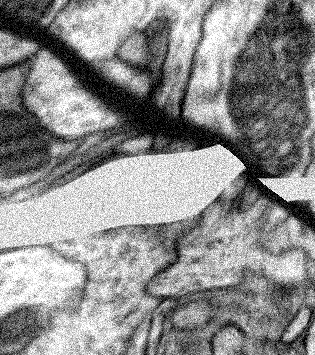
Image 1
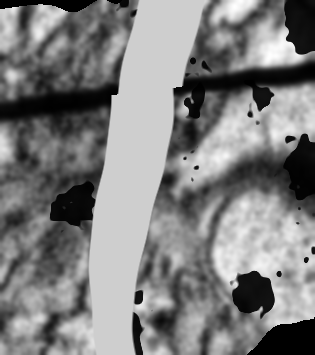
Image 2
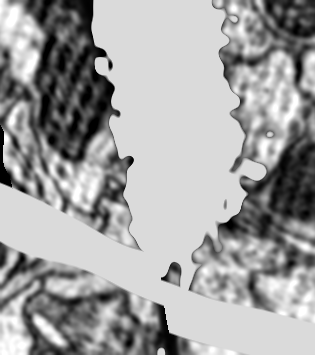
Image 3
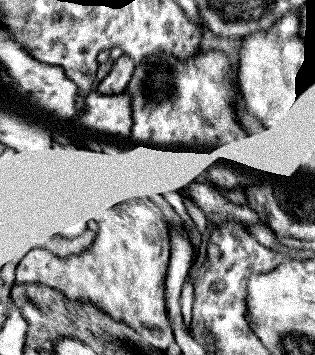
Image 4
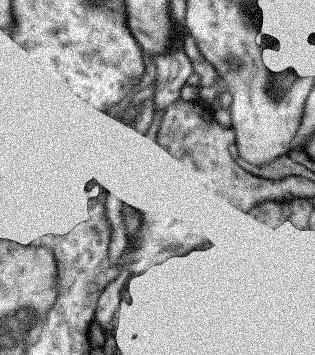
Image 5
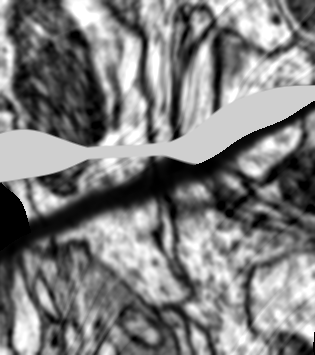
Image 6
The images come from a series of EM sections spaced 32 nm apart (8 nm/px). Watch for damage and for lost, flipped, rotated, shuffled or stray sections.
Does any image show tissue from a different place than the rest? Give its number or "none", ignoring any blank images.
2

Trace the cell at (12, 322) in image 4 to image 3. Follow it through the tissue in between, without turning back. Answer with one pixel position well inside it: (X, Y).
(14, 336)

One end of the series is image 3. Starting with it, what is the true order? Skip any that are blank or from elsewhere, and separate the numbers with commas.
3, 1, 6, 5, 4

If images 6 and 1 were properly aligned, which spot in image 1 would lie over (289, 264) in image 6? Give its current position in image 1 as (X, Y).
(50, 255)

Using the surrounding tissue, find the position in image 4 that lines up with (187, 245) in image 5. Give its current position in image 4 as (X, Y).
(139, 325)

